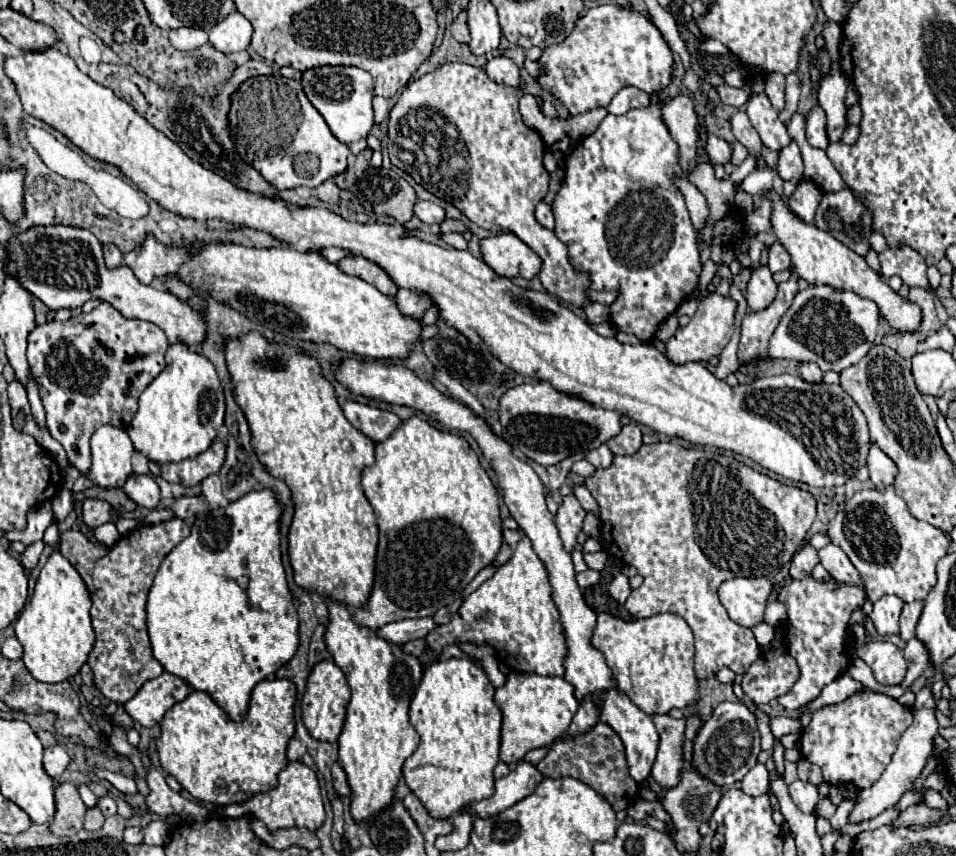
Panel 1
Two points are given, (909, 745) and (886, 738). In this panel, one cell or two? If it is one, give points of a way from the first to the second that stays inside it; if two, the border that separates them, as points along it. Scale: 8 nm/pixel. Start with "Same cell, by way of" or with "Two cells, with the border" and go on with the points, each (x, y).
Two cells, with the border (859, 790), (870, 788), (886, 770), (888, 763), (890, 763), (894, 753), (897, 751), (897, 744), (900, 742), (904, 731), (913, 723), (911, 708)

